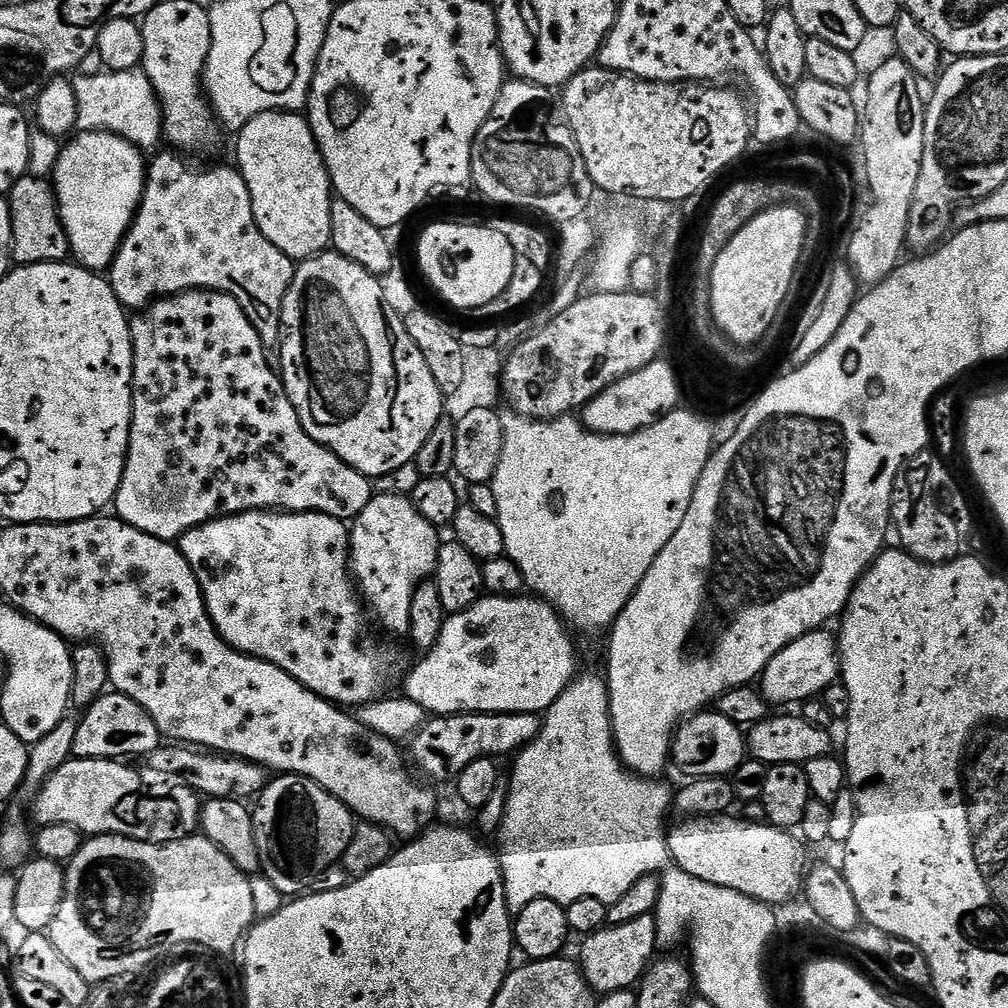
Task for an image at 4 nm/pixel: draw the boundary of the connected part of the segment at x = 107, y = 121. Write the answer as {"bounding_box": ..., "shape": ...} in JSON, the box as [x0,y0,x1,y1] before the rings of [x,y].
{"bounding_box":[74,70,161,150],"shape":[[[100,70],[97,76],[79,76],[75,77],[74,87],[77,102],[76,128],[80,132],[112,132],[141,150],[155,149],[155,144],[161,143],[160,101],[156,99],[152,84],[145,78],[143,71]]]}

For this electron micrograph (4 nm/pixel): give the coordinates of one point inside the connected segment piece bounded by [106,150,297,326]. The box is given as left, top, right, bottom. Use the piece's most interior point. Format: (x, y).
(194, 230)

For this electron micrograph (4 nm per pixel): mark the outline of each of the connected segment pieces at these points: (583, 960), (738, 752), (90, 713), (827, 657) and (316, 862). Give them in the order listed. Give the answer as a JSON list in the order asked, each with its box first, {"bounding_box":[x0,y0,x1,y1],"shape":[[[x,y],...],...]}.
[{"bounding_box":[578,915,658,994],"shape":[[[655,915],[634,918],[634,922],[608,924],[590,936],[583,937],[578,967],[588,987],[596,994],[627,992],[639,985],[658,951]]]},{"bounding_box":[670,710,747,780],"shape":[[[705,710],[680,722],[673,733],[670,764],[686,780],[712,776],[726,778],[744,763],[746,755],[747,743],[741,727],[715,710]]]},{"bounding_box":[72,690,162,761],"shape":[[[115,690],[100,696],[87,710],[79,717],[80,725],[78,734],[74,734],[74,746],[72,756],[78,760],[119,760],[123,761],[124,756],[141,756],[147,758],[161,747],[162,737],[158,726],[134,702],[134,698],[123,696]]]},{"bounding_box":[758,630,839,705],"shape":[[[828,630],[807,632],[802,638],[787,644],[766,666],[758,678],[758,691],[769,705],[795,704],[819,697],[832,683],[837,683],[839,675],[838,650],[834,636]]]},{"bounding_box":[251,774,357,898],"shape":[[[291,774],[277,775],[255,797],[251,814],[260,859],[259,871],[264,872],[274,891],[288,896],[284,898],[296,898],[307,893],[326,866],[343,857],[357,825],[350,809],[338,798],[311,780]]]}]

